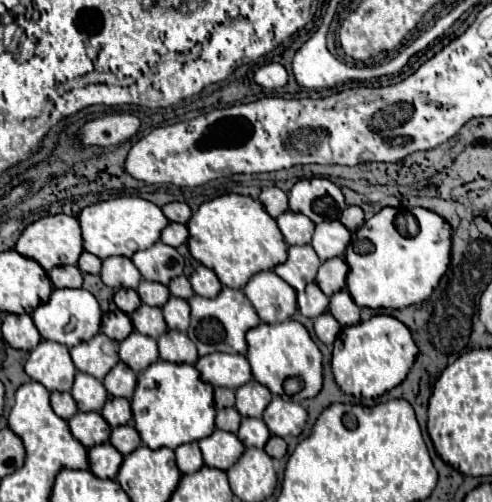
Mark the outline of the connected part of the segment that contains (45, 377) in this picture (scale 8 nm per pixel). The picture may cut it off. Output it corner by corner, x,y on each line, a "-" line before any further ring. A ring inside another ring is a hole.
41,340
39,346
29,352
25,372
31,380
41,382
49,392
67,392
73,386
77,370
71,362
69,350
63,344

